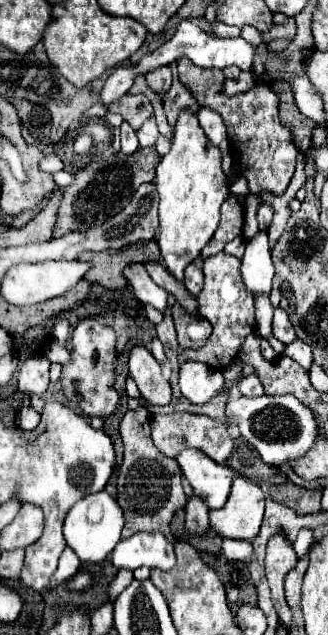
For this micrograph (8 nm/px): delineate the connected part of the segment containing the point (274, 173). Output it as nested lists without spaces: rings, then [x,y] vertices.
[[[178,57],[178,77],[182,85],[194,95],[200,107],[210,107],[220,113],[228,127],[228,141],[238,165],[240,175],[248,181],[252,193],[272,191],[276,195],[284,193],[296,167],[298,147],[290,137],[290,129],[286,129],[278,119],[278,95],[270,89],[268,83],[256,83],[246,93],[236,93],[232,97],[224,95],[224,73],[218,69],[202,69],[196,67],[188,57]]]

